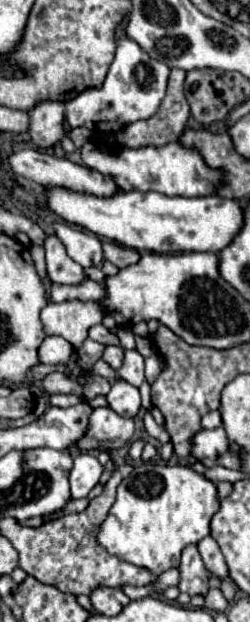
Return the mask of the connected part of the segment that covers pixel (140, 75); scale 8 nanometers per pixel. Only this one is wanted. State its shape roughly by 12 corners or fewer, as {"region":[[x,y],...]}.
{"region":[[119,38],[103,86],[67,102],[101,134],[151,118],[169,66]]}

